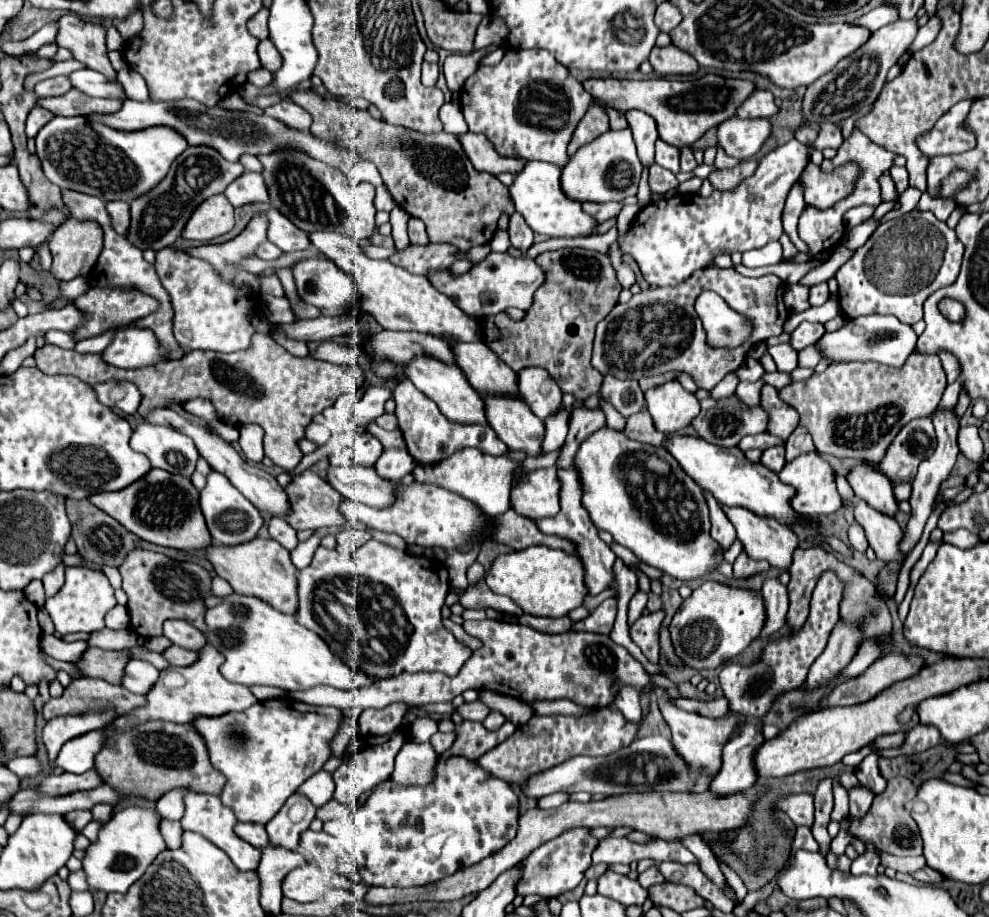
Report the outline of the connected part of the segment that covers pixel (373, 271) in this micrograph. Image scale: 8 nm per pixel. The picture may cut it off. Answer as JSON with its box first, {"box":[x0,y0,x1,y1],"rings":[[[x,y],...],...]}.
{"box":[309,231,481,341],"rings":[[[315,231],[309,233],[309,241],[313,247],[317,247],[321,253],[325,253],[339,269],[343,269],[347,275],[353,277],[355,289],[359,293],[361,307],[365,313],[373,315],[375,321],[383,329],[393,331],[421,331],[431,335],[441,335],[443,339],[455,339],[455,341],[481,341],[481,329],[479,323],[461,313],[457,305],[443,297],[423,275],[413,275],[403,267],[393,265],[391,261],[383,259],[371,259],[365,255],[365,251],[359,247],[359,243],[351,237],[343,237],[339,233],[327,233],[327,231]]]}

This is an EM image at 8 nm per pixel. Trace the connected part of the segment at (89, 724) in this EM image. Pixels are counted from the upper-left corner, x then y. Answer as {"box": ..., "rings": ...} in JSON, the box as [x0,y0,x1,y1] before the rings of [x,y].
{"box":[43,711,115,769],"rings":[[[113,711],[107,713],[89,713],[87,717],[55,717],[51,721],[47,721],[45,729],[43,729],[43,745],[47,749],[47,759],[51,769],[55,769],[55,757],[59,753],[59,749],[73,737],[81,737],[89,731],[95,731],[99,727],[103,727],[111,717],[115,717]]]}

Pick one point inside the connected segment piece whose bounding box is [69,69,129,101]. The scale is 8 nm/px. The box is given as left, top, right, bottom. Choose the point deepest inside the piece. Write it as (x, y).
(92, 83)

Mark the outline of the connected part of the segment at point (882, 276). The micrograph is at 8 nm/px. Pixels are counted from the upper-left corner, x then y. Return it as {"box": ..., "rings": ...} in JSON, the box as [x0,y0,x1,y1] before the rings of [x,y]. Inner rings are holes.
{"box":[837,211,963,325],"rings":[[[911,211],[885,221],[837,271],[839,305],[847,319],[861,315],[895,315],[907,325],[923,319],[923,301],[939,287],[951,285],[961,269],[963,243],[955,231],[939,221],[931,211]],[[941,271],[941,277],[939,277]]]}

